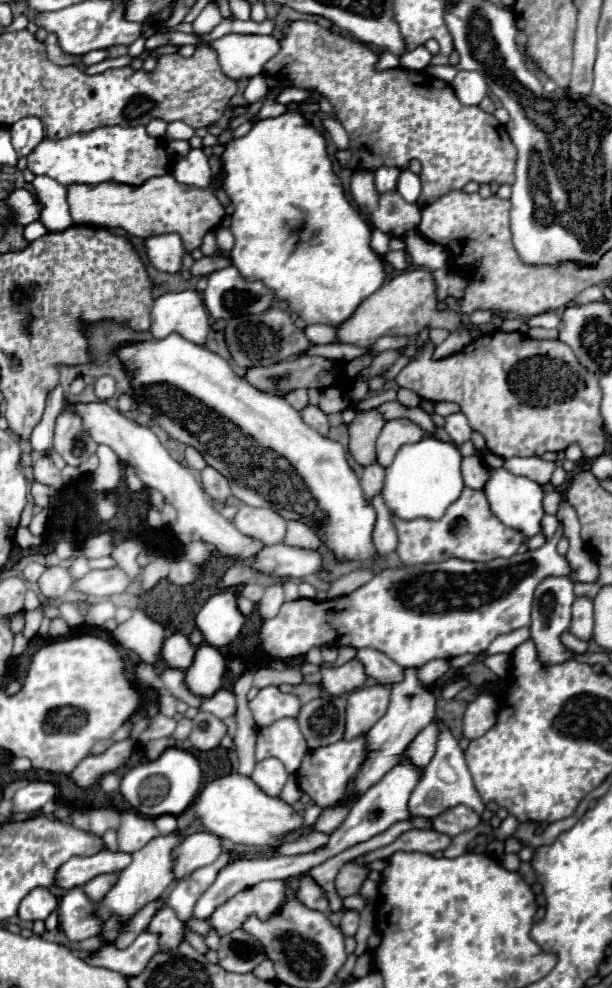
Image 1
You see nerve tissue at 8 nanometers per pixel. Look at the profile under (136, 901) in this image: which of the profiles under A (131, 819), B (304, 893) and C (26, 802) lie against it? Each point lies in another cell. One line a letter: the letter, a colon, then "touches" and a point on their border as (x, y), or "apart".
A: touches (145, 845)
B: apart
C: apart

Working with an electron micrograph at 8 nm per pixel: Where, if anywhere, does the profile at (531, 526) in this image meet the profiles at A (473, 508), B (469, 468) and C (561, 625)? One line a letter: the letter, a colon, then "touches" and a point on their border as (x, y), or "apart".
A: touches (499, 518)
B: touches (486, 480)
C: apart

